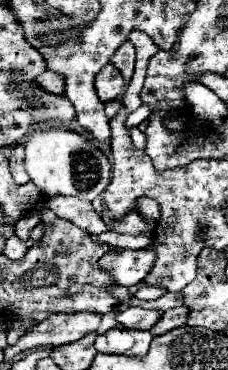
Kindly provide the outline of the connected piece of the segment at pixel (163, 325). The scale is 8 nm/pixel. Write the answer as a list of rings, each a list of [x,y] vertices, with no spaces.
[[[183,306],[173,308],[173,310],[167,310],[167,312],[163,312],[163,314],[159,316],[157,324],[155,324],[149,332],[151,332],[153,336],[161,336],[161,334],[165,334],[165,332],[169,332],[169,330],[173,330],[173,328],[183,326],[183,324],[187,322],[187,318],[189,318],[189,312],[185,312]]]

